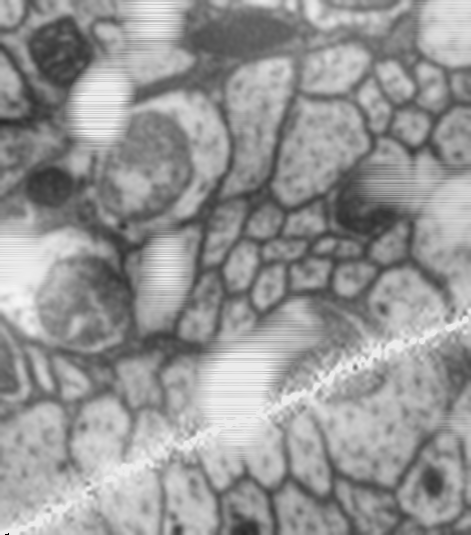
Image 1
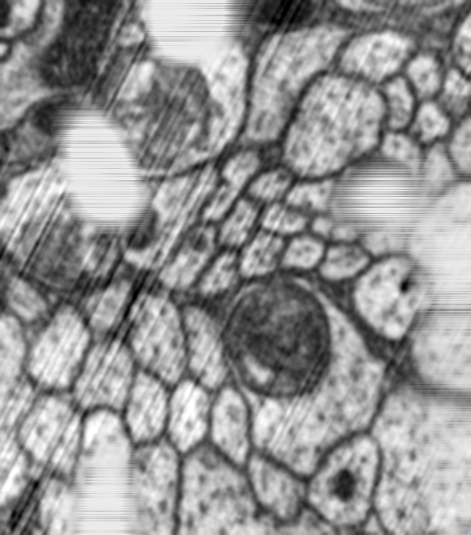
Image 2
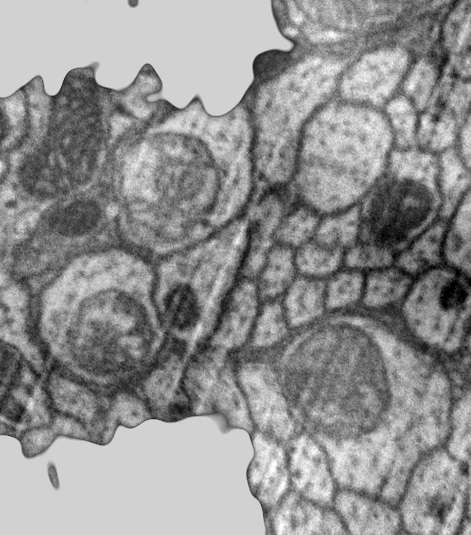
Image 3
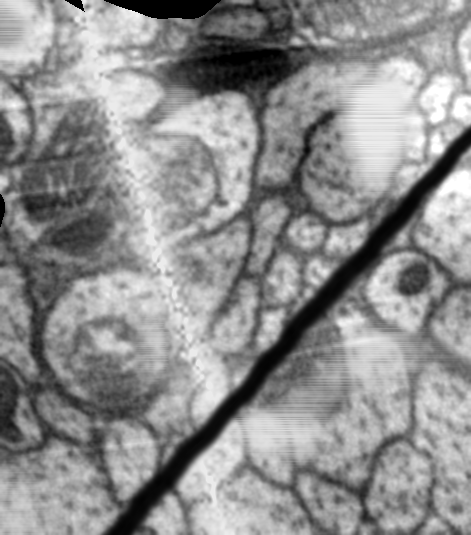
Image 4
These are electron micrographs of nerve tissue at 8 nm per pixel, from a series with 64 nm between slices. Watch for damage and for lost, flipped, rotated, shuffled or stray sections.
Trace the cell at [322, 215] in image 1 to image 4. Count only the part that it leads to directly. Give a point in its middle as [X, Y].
[345, 241]

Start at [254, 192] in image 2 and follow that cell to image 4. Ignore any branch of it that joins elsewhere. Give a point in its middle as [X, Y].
[305, 234]

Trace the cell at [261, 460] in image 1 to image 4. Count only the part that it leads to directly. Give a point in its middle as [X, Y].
[226, 448]

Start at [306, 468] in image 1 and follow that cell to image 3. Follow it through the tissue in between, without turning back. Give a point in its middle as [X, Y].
[309, 461]

